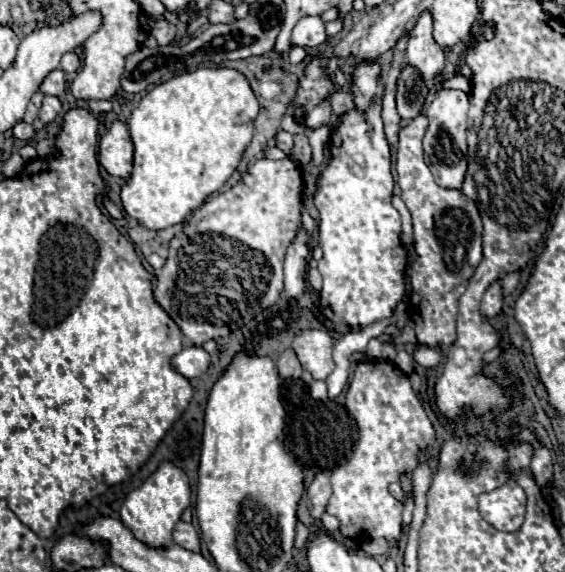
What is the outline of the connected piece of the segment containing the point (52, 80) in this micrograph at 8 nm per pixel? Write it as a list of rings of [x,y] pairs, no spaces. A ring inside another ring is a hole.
[[[57,68],[57,70],[49,72],[39,90],[43,92],[43,96],[61,96],[65,92],[65,76],[63,76],[63,70]]]

